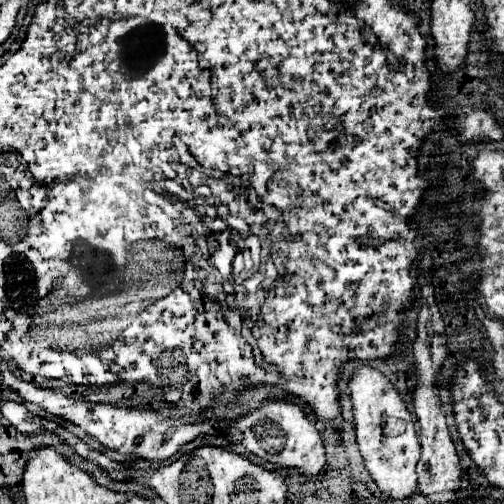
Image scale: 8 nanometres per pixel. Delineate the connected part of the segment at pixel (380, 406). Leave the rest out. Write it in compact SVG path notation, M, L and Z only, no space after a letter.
M360 364L352 370L348 382L350 400L354 406L354 428L356 442L360 446L364 464L378 488L390 498L406 498L416 492L416 462L420 458L420 444L414 430L414 420L406 402L402 400L396 386L380 370Z

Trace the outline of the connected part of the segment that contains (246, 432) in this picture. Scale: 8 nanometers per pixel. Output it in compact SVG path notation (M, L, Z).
M264 400L260 408L256 408L256 412L238 416L230 422L230 428L226 430L226 440L230 440L230 436L234 436L234 442L242 442L252 454L260 456L262 460L280 464L282 468L298 468L302 474L308 476L316 476L326 462L324 444L318 430L308 420L304 408L290 400Z

